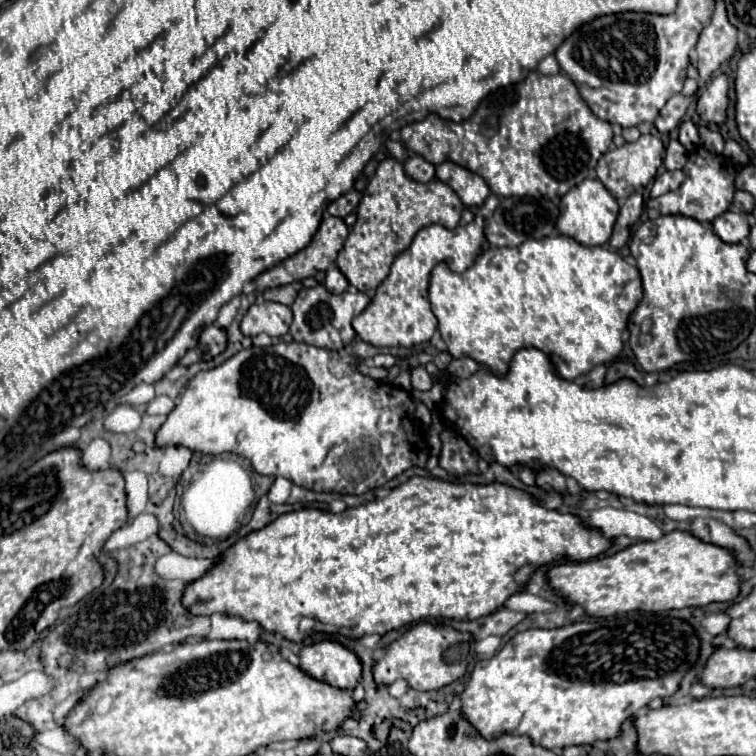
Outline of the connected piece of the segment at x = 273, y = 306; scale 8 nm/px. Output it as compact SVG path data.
M262 302L262 304L254 304L248 308L246 316L242 318L240 330L244 336L258 336L258 334L268 334L268 336L282 336L288 332L292 324L292 310L280 302Z

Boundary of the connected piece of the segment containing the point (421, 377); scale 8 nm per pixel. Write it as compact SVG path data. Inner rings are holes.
M422 366L412 368L410 378L412 378L412 388L416 388L416 390L430 390L430 386L432 386L432 376Z

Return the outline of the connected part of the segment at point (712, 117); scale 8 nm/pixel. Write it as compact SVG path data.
M720 74L710 82L710 86L706 86L700 92L696 112L708 124L722 124L726 120L726 108L728 108L728 76Z

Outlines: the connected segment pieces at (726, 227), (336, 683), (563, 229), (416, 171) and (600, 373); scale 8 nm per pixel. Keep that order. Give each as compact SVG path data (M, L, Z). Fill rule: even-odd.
M728 210L712 222L712 230L714 230L714 234L718 234L718 238L722 242L742 242L748 238L750 226L748 226L744 212Z
M324 640L312 646L304 646L298 658L302 672L334 688L354 690L354 686L360 682L360 660L354 652L338 642Z
M586 178L582 184L568 190L568 194L560 200L560 216L556 220L556 228L560 234L574 238L580 244L586 246L602 246L608 242L612 234L612 226L618 216L618 202L608 190L604 190L604 184L600 180Z
M412 154L406 162L404 162L404 170L410 178L414 178L416 182L430 182L434 178L434 164L426 162L422 156L418 154Z
M604 365L595 366L586 376L587 387L600 387L604 382L606 371L607 368Z

